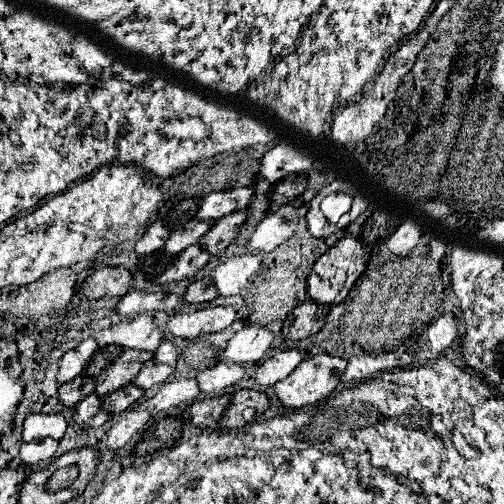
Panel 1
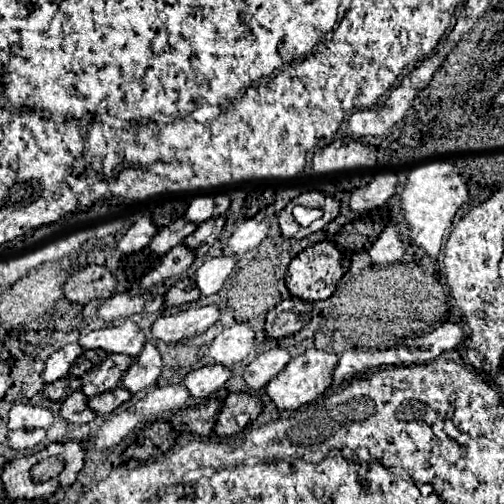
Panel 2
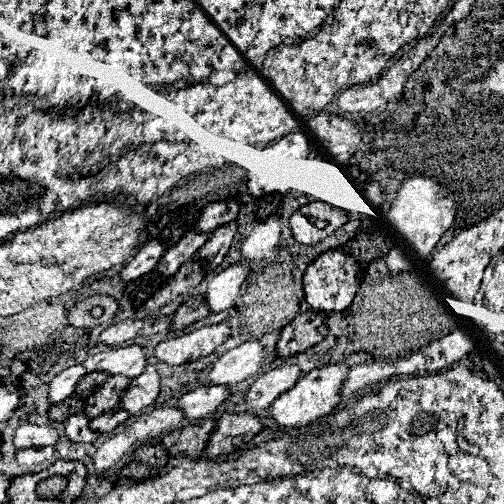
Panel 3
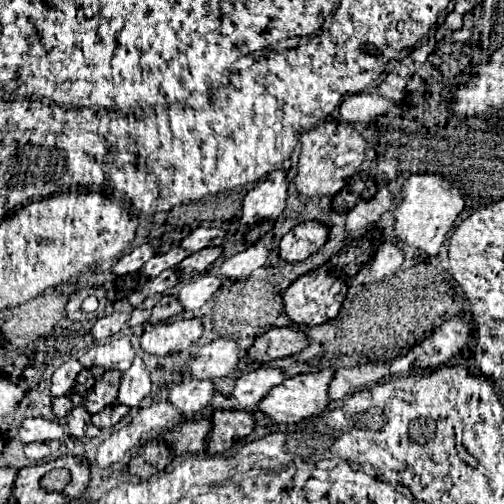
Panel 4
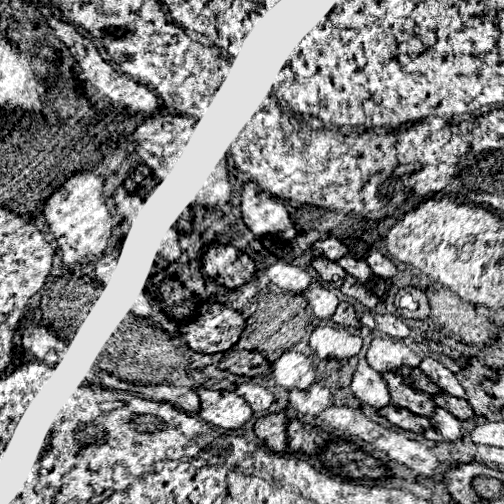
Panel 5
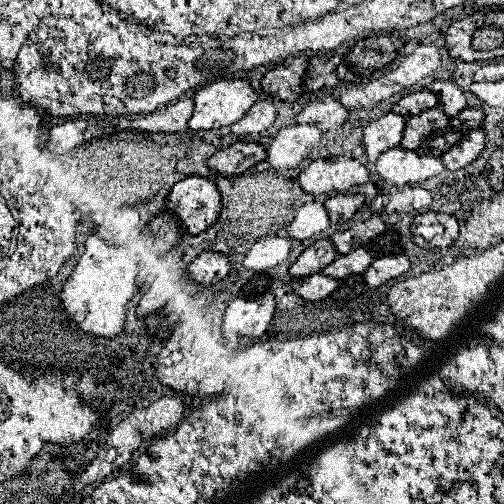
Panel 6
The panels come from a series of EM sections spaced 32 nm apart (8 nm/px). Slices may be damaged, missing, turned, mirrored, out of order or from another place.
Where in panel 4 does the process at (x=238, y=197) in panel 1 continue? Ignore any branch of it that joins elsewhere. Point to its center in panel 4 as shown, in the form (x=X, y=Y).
(x=200, y=239)

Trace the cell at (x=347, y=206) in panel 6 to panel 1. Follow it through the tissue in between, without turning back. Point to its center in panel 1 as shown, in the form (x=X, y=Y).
(x=202, y=291)

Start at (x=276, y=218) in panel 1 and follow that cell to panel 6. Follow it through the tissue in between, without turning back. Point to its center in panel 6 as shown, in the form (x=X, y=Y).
(x=266, y=252)

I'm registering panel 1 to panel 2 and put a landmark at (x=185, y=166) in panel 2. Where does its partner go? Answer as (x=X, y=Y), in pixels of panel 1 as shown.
(x=193, y=127)

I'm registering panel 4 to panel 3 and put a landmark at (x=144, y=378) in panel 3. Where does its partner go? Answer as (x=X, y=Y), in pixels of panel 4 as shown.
(x=138, y=369)

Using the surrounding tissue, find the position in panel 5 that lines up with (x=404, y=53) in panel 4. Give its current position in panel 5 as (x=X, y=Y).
(x=77, y=29)

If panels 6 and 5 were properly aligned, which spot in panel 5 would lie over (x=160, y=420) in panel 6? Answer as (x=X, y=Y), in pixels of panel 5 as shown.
(x=136, y=93)

